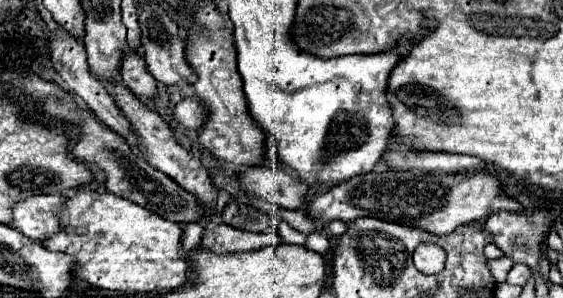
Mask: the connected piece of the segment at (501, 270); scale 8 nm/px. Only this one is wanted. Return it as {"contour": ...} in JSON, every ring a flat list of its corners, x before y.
{"contour":[[502,256,502,258,488,260,488,266,490,266,490,272,492,272,494,280,496,280,496,282,504,282,504,280,506,280,506,274,508,274,508,270,514,266,514,262,512,262,510,258]]}

